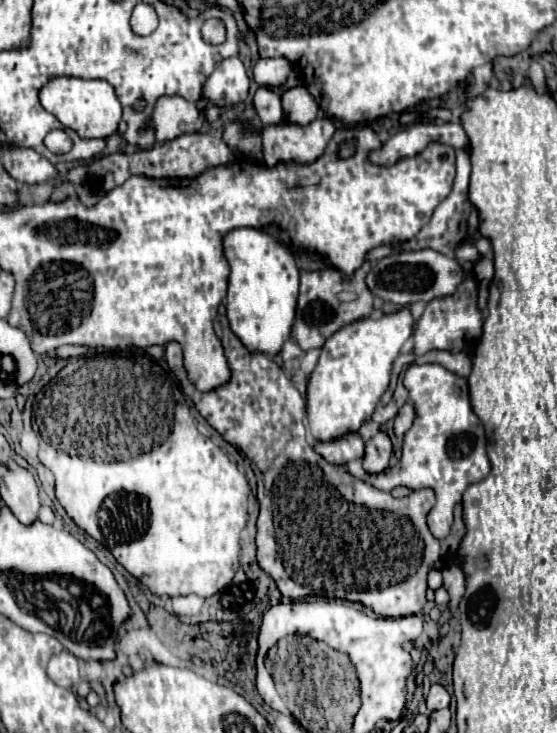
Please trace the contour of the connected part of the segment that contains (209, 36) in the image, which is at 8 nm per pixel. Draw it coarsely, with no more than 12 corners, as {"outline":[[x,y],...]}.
{"outline":[[208,18],[202,38],[212,44],[226,40],[226,26],[218,18]]}

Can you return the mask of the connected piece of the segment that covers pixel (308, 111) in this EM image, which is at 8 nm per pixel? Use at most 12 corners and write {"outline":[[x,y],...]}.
{"outline":[[304,86],[282,94],[282,108],[296,124],[316,120],[318,104]]}

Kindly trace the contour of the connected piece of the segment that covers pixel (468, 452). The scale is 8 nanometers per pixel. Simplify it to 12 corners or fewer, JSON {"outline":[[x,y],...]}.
{"outline":[[410,364],[416,420],[384,492],[432,488],[428,528],[446,538],[466,486],[490,474],[466,378]]}

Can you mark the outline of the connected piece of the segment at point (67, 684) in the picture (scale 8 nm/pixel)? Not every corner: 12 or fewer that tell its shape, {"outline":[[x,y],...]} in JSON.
{"outline":[[60,652],[48,662],[48,676],[62,688],[80,682],[78,658]]}

